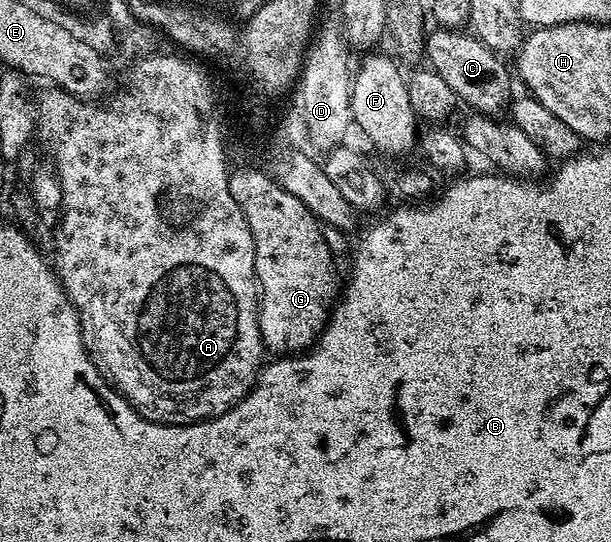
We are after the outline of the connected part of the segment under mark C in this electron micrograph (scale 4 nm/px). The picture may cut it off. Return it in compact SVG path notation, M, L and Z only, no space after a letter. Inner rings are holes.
M442 26L434 29L436 32L428 31L425 36L425 56L431 60L430 67L434 68L441 78L453 90L460 101L468 104L468 109L476 113L498 117L499 111L508 107L512 99L511 76L507 68L502 64L500 53L494 52L485 42L481 42L470 31L452 30Z

